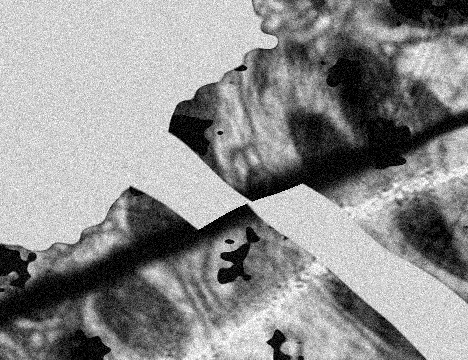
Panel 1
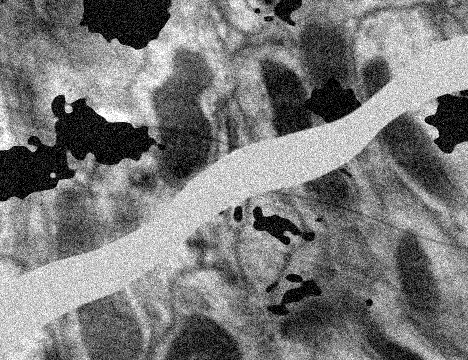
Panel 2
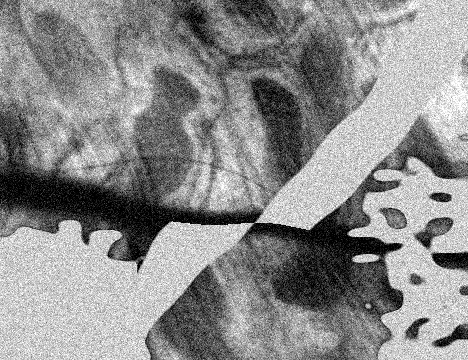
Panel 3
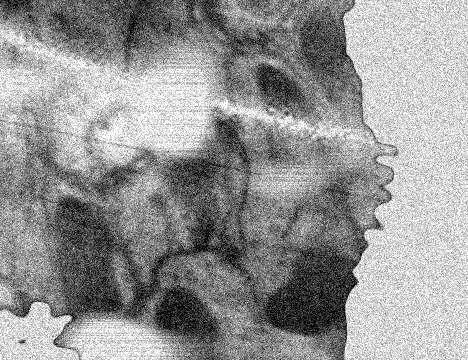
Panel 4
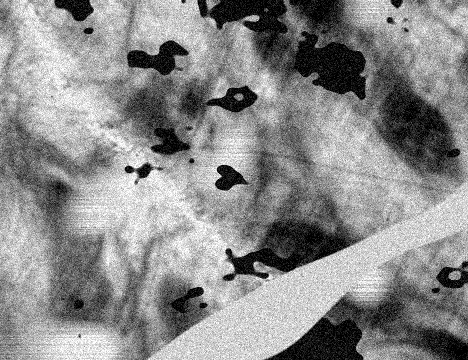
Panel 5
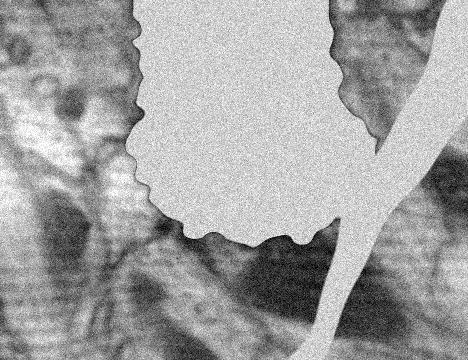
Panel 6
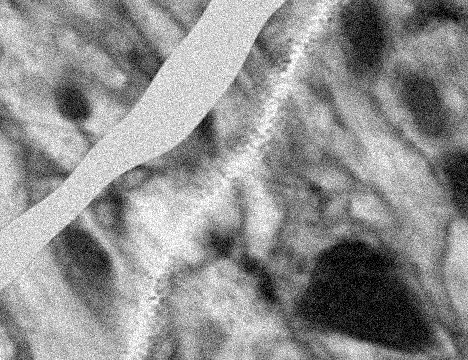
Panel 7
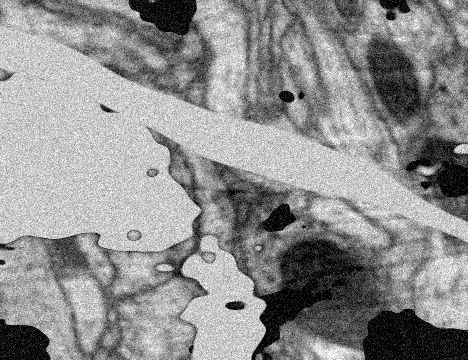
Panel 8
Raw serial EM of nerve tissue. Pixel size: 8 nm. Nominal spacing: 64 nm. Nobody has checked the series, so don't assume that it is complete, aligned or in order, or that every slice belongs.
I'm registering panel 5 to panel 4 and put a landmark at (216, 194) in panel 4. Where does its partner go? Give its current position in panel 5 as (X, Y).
(178, 171)

